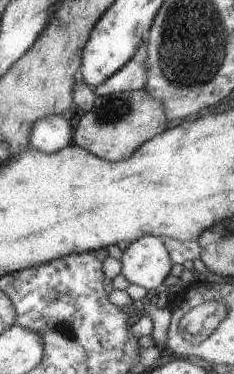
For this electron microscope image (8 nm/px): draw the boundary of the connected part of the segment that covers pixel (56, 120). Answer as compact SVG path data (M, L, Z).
M50 115L32 124L28 132L28 148L43 153L53 153L72 140L73 120L66 120L62 115Z

